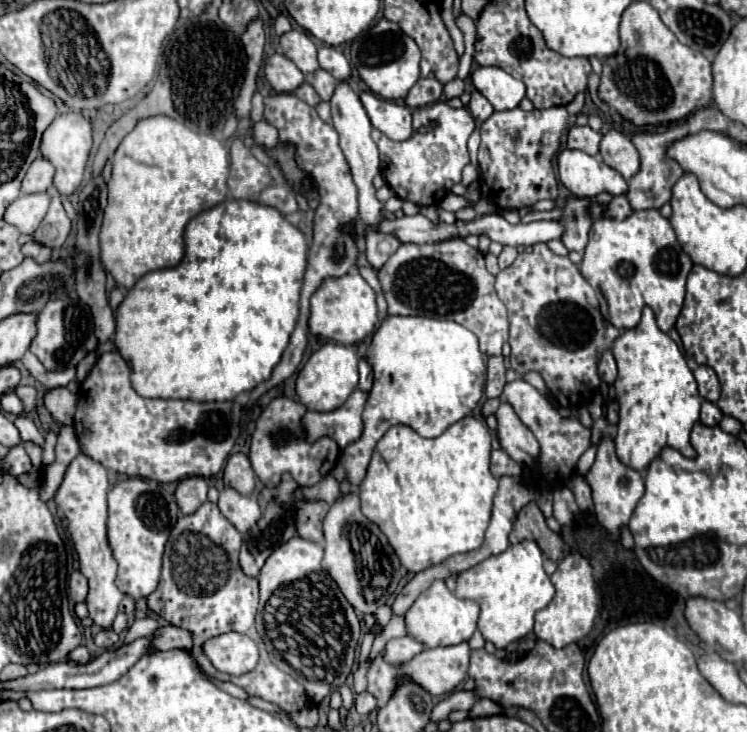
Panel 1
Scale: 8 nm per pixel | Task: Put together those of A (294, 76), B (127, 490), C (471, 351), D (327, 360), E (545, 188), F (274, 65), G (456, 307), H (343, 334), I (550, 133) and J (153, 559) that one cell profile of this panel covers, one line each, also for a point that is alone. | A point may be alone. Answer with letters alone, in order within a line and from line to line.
A F
B J
C
D
E I
G
H

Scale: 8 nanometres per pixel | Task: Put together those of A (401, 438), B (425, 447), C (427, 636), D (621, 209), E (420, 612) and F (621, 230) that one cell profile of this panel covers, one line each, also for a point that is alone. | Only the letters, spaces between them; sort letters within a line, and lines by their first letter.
A B
C E
D
F

